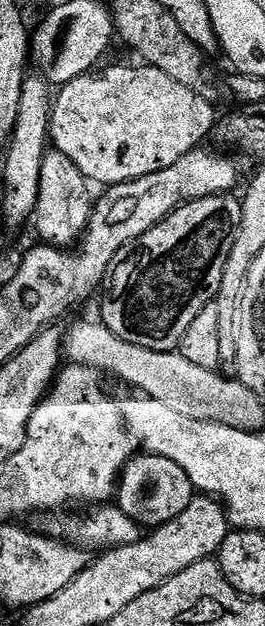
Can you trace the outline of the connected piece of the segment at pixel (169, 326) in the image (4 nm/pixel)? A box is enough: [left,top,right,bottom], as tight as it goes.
[98,193,243,353]

